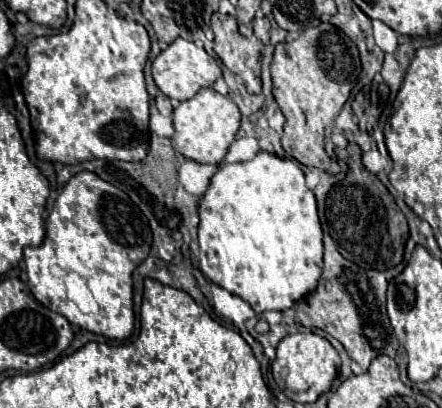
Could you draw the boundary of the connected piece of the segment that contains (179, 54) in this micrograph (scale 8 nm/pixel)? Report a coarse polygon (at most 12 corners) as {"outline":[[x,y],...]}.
{"outline":[[178,38],[152,62],[168,98],[210,88],[222,68],[204,48]]}

